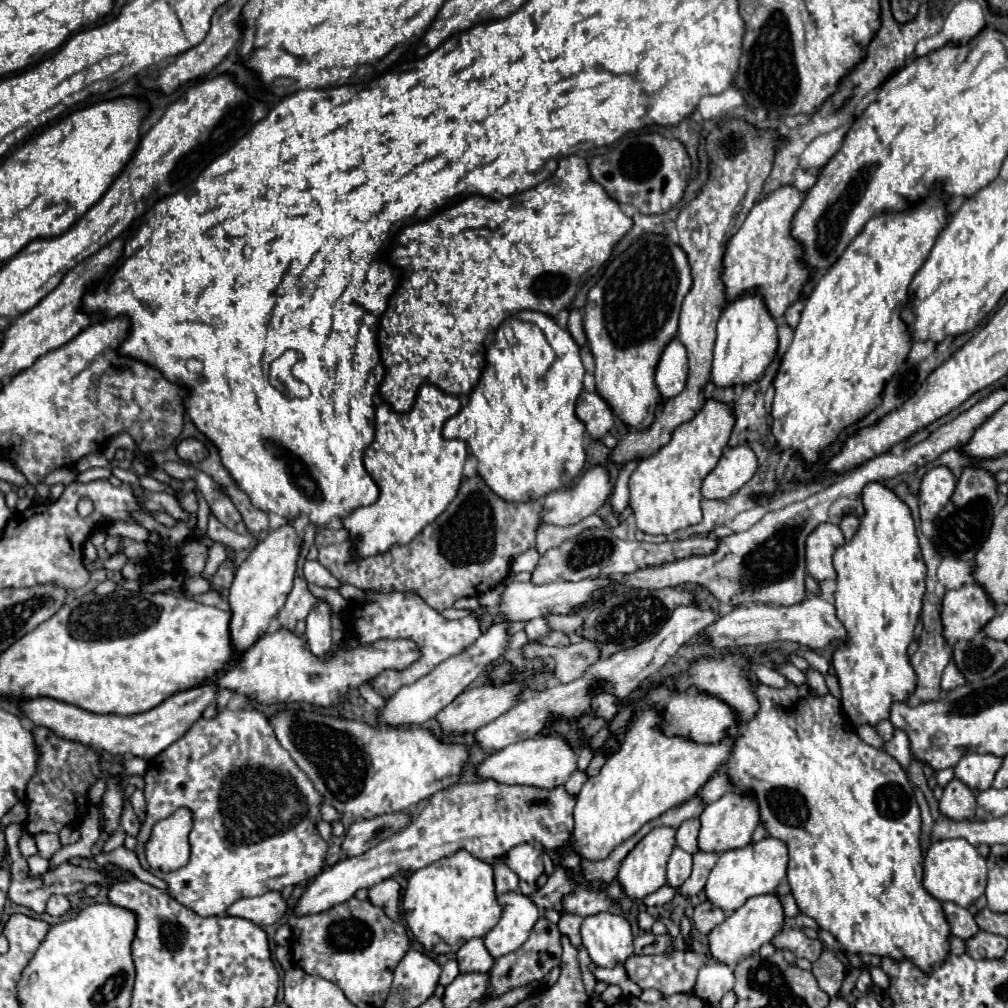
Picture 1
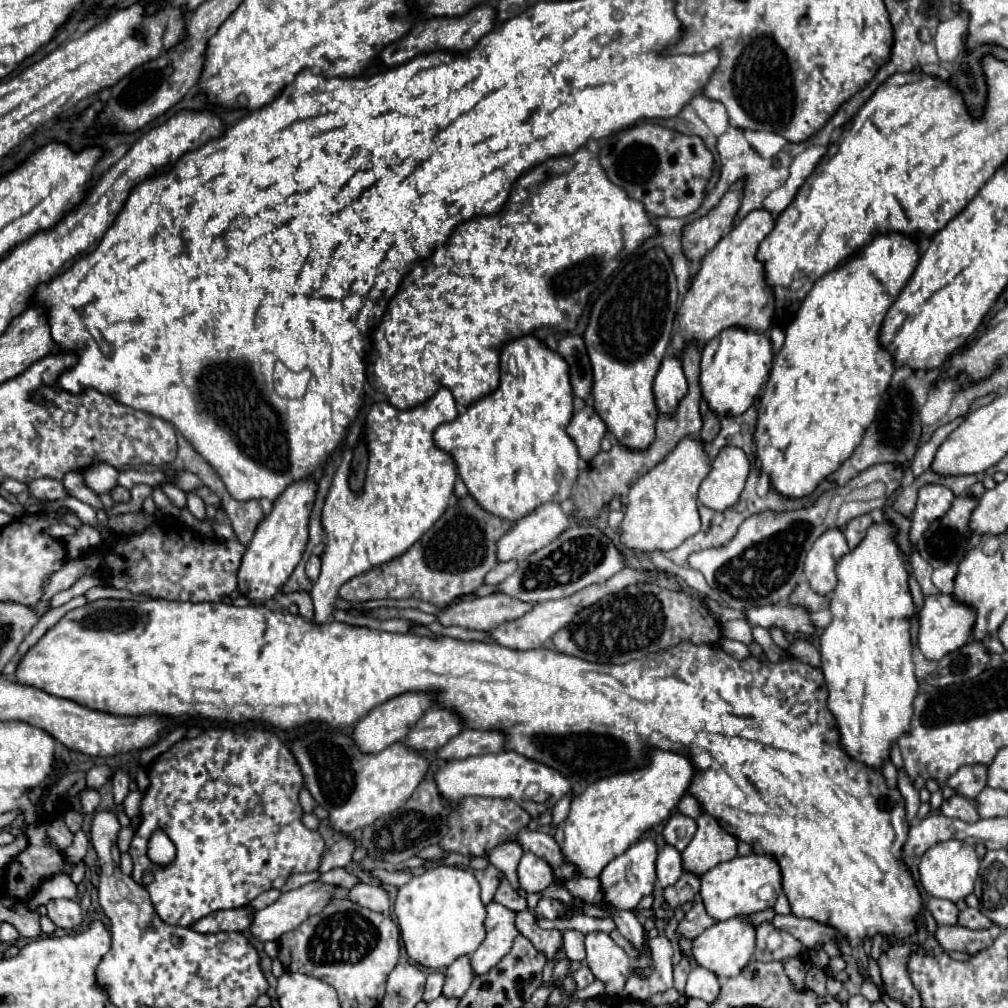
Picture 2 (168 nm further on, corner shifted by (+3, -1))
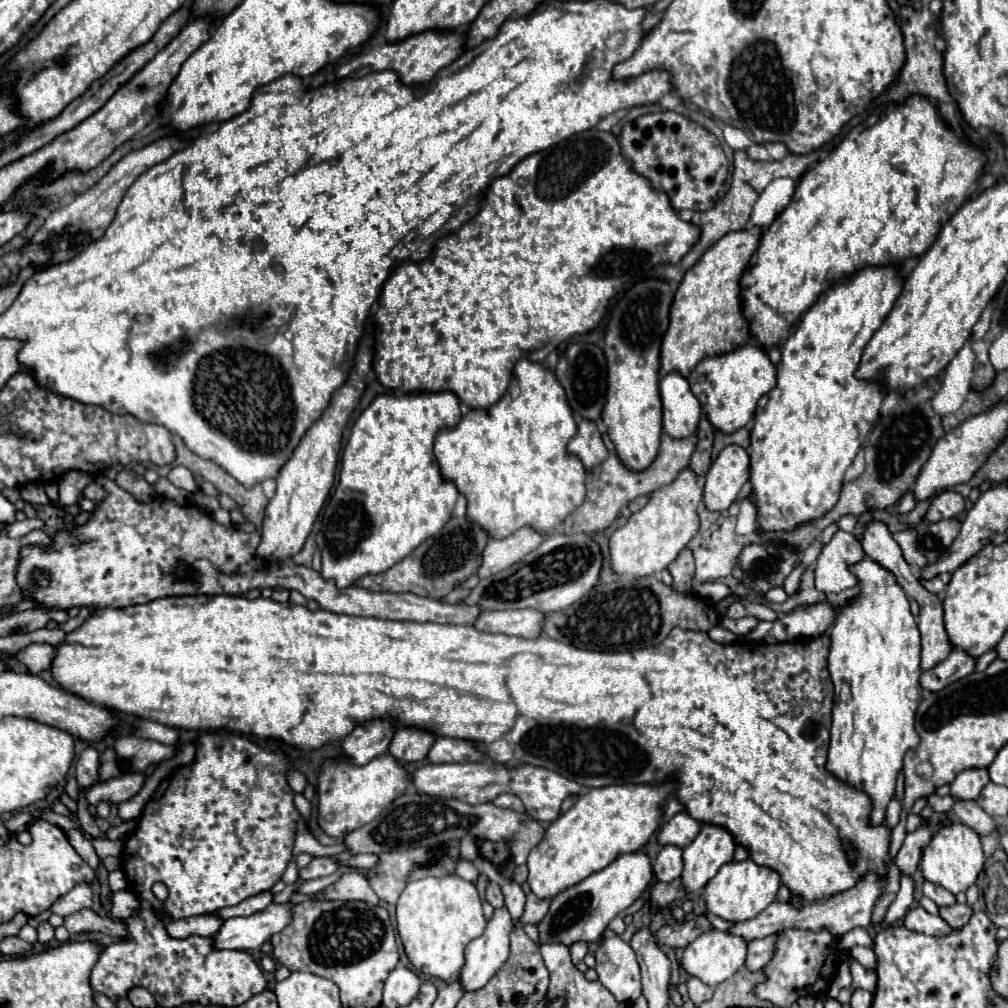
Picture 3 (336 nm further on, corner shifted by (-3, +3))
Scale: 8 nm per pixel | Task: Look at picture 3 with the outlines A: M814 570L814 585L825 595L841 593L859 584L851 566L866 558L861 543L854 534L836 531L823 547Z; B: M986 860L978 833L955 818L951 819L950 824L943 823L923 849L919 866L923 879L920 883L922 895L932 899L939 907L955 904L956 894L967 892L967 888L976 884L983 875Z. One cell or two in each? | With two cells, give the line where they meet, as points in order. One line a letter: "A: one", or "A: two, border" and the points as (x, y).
A: one
B: two, border (923, 880), (930, 880), (955, 894)

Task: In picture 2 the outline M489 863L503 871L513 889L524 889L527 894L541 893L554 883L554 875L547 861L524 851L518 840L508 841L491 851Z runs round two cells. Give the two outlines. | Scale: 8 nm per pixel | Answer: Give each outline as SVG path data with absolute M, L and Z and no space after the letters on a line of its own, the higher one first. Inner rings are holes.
M518 840L508 841L499 845L496 849L491 851L488 859L491 865L495 865L497 869L503 871L504 876L513 889L520 889L520 884L518 880L517 866L521 856L523 856L524 849L522 849L521 844Z
M529 851L523 852L516 874L521 889L524 889L527 894L541 893L554 883L551 866Z

